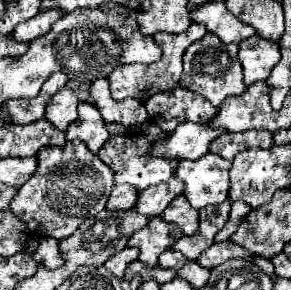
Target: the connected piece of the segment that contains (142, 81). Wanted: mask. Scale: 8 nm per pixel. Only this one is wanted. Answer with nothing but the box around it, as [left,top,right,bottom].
[108,23,206,101]

